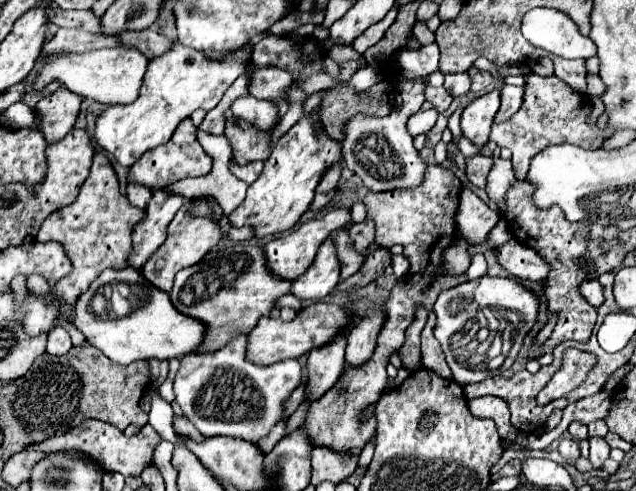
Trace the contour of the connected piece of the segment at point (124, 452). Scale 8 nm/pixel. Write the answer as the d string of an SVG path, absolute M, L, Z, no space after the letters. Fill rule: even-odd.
M87 419L81 425L77 425L75 429L67 431L65 435L53 437L53 439L45 439L45 443L35 443L25 447L25 451L61 451L61 449L71 449L71 447L79 447L81 451L89 453L91 457L99 459L99 463L105 463L105 467L109 467L109 471L119 471L121 475L141 475L141 471L153 463L153 447L161 441L161 437L155 433L155 429L151 425L141 427L137 435L133 437L125 437L117 427L99 421L99 419Z

